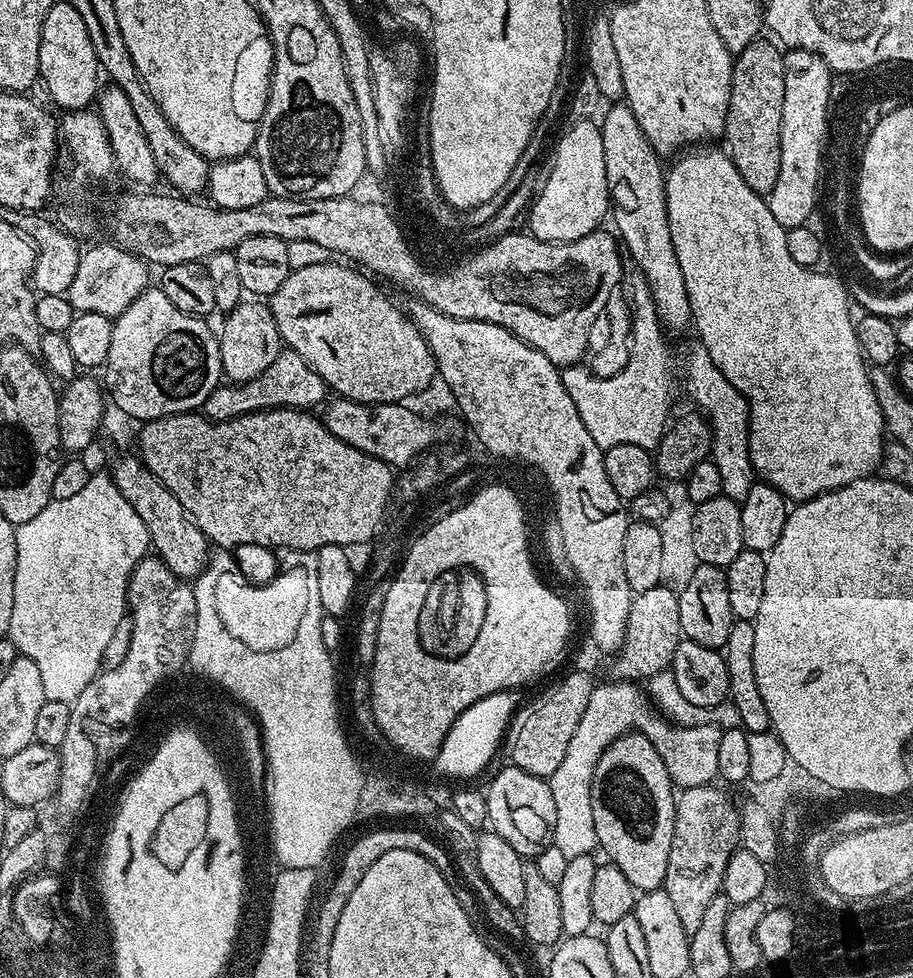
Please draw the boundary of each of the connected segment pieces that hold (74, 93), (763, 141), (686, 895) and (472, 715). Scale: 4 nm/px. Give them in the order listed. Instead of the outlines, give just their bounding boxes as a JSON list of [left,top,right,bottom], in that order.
[[38,2,102,113],[722,38,786,198],[662,784,741,934],[432,690,521,778]]

